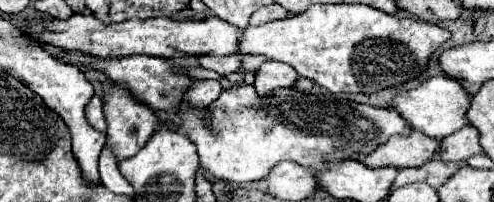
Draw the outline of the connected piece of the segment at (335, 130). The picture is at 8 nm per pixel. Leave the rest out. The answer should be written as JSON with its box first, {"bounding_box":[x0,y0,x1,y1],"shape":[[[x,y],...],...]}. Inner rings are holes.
{"bounding_box":[179,85,413,183],"shape":[[[233,85],[231,89],[223,91],[221,97],[207,109],[207,117],[211,121],[211,129],[203,125],[203,121],[189,113],[179,109],[179,131],[187,135],[199,151],[201,167],[211,171],[217,179],[225,179],[231,183],[245,183],[245,181],[255,181],[263,179],[277,163],[289,159],[305,167],[323,167],[323,163],[329,161],[347,161],[355,159],[355,155],[369,155],[373,153],[379,145],[383,145],[391,135],[409,135],[413,127],[395,111],[395,109],[379,109],[373,105],[359,105],[347,99],[337,99],[337,97],[315,97],[315,95],[305,95],[297,89],[279,89],[275,95],[263,99],[255,93],[253,85]]]}

